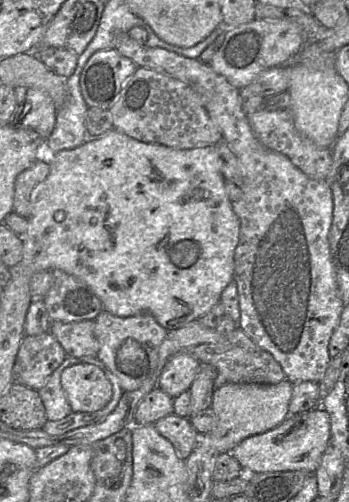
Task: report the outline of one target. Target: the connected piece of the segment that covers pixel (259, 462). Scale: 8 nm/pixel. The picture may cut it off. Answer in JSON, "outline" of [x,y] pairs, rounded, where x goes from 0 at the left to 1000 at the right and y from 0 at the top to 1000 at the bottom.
{"outline":[[[926,813],[828,825],[797,849],[713,869],[679,884],[659,904],[708,942],[877,938],[903,942],[948,869],[946,829]]]}

